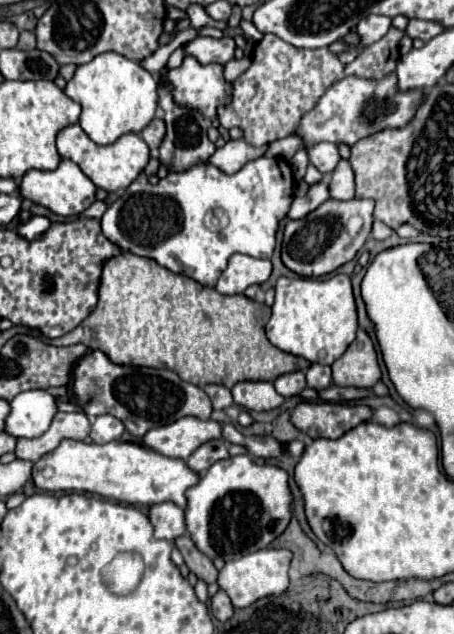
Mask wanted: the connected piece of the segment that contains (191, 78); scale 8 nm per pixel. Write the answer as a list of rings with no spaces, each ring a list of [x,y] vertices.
[[[186,56],[180,68],[168,70],[166,82],[174,86],[174,100],[182,106],[196,108],[206,118],[216,118],[216,108],[230,102],[230,84],[222,76],[222,66],[202,66],[196,58]]]

